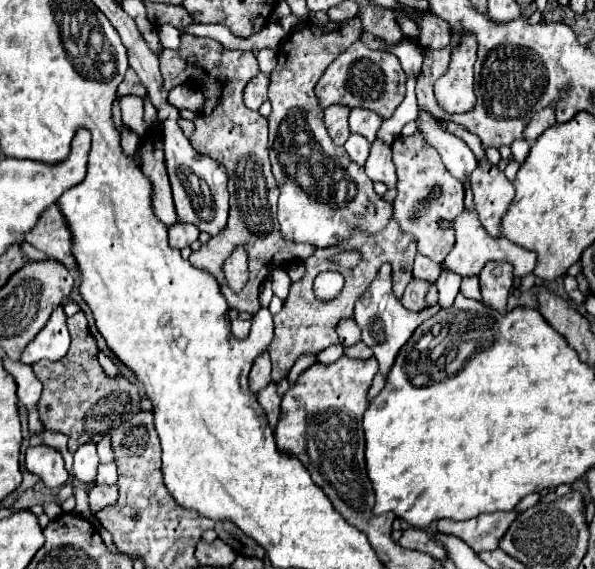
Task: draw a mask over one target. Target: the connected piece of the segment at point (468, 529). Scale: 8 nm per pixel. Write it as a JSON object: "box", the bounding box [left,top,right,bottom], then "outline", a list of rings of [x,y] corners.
{"box":[438,512,518,552],"outline":[[[494,512],[494,514],[482,514],[466,522],[454,522],[454,520],[438,520],[438,532],[446,536],[458,536],[464,540],[474,552],[494,550],[498,548],[498,540],[508,530],[508,526],[514,522],[518,514],[512,512]]]}

